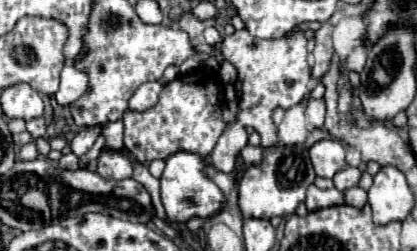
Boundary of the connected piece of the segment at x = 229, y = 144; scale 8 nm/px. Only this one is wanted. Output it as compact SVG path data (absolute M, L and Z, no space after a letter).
M246 29L234 31L232 35L226 35L220 43L220 53L226 61L230 61L236 71L238 79L242 81L242 101L238 105L238 115L234 123L228 123L210 153L210 161L218 171L230 173L234 169L234 157L240 149L244 149L248 141L246 127L254 127L256 133L266 143L266 149L274 147L278 141L278 127L274 125L274 111L278 107L290 109L302 101L302 97L308 93L310 85L310 65L308 65L308 41L302 29L284 35L280 39L250 39L250 33Z

